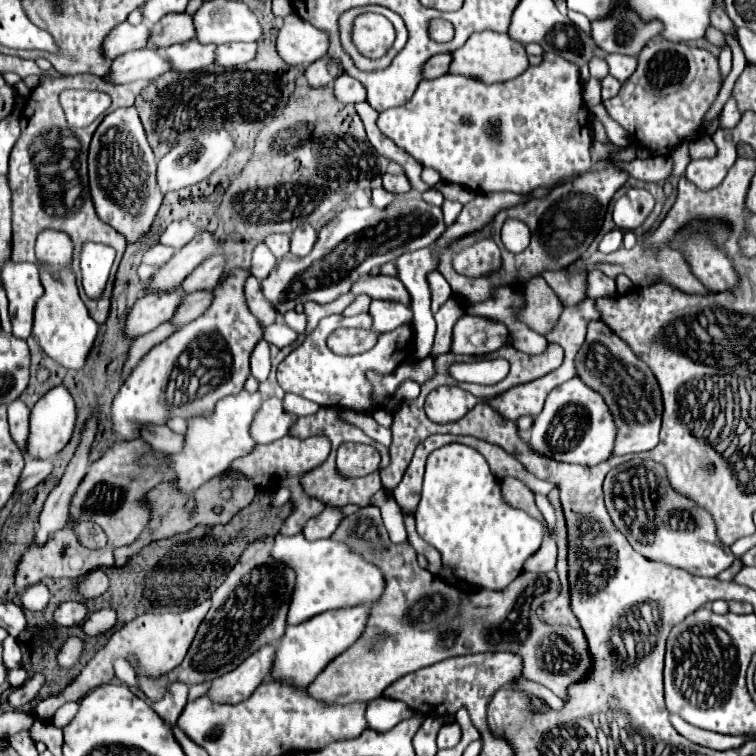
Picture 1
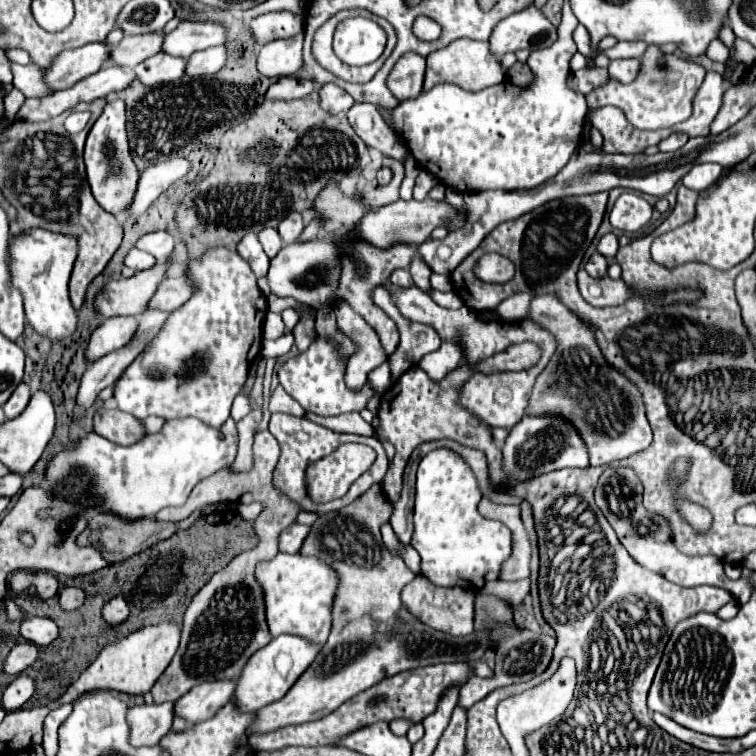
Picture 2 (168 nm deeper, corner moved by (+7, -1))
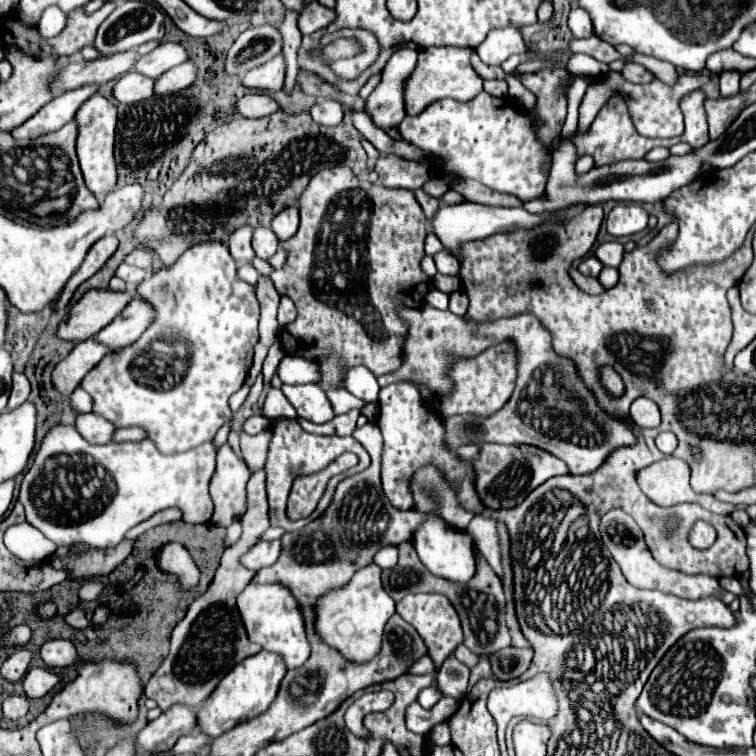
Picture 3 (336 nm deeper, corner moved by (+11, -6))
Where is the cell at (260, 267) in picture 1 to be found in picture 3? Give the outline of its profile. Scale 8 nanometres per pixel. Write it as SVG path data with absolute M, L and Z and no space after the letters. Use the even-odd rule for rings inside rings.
M241 226L231 234L229 250L231 250L231 256L235 258L237 264L247 264L255 256L253 248L251 248L251 236L253 236L251 226Z

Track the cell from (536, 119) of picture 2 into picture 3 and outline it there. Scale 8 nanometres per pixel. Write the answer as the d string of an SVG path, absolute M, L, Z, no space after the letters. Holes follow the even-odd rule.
M487 92L477 94L469 102L457 102L451 98L443 98L427 106L419 116L405 116L405 120L399 124L397 130L403 140L419 146L421 150L431 152L433 164L437 164L437 170L453 172L459 178L479 180L491 190L513 194L521 200L533 200L541 196L545 190L549 152L535 136L535 120L509 98L493 98Z

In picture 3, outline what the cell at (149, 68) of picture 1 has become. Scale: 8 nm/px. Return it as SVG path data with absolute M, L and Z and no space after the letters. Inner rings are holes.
M81 86L81 88L75 88L75 90L65 92L65 94L55 96L53 102L43 106L35 116L31 116L27 122L23 122L15 130L11 130L13 138L33 140L33 138L39 138L43 134L59 130L69 120L73 120L77 106L81 106L81 102L85 102L85 98L93 96L97 92L97 88L99 86Z

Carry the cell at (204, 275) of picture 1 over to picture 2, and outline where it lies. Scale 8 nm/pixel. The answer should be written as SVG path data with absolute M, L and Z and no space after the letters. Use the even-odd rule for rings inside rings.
M189 273L177 275L177 277L167 277L157 293L153 295L153 301L149 303L149 309L163 309L163 311L175 311L179 309L185 301L189 301L189 297L193 295L195 287L191 283Z

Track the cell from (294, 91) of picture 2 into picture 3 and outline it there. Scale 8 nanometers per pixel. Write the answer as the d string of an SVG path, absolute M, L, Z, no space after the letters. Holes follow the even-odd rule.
M251 94L235 102L235 112L243 118L263 118L277 112L277 104L265 94Z

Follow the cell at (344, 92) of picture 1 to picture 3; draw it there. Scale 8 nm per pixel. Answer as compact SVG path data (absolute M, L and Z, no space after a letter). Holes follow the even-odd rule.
M327 98L317 100L315 106L309 110L309 114L317 124L323 124L323 126L337 126L343 120L341 104L335 100L327 100Z

